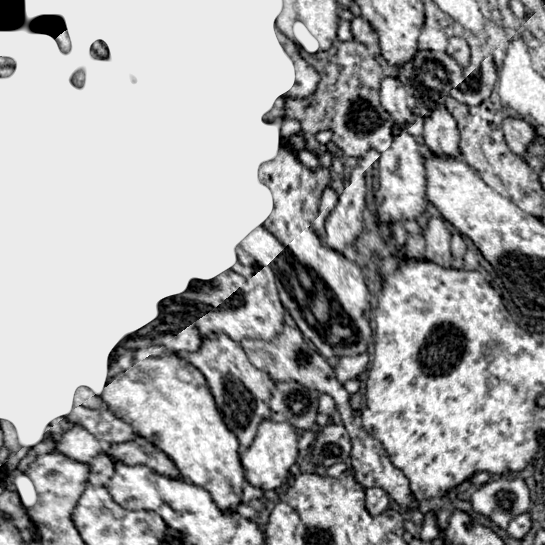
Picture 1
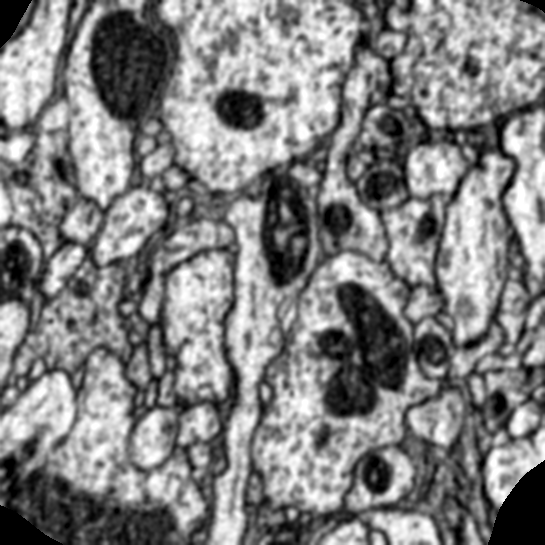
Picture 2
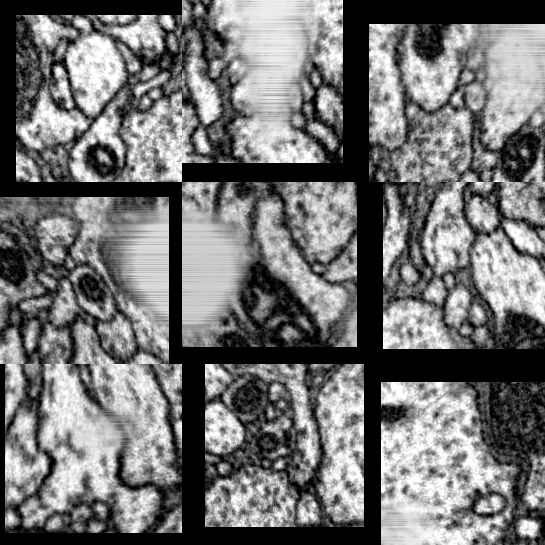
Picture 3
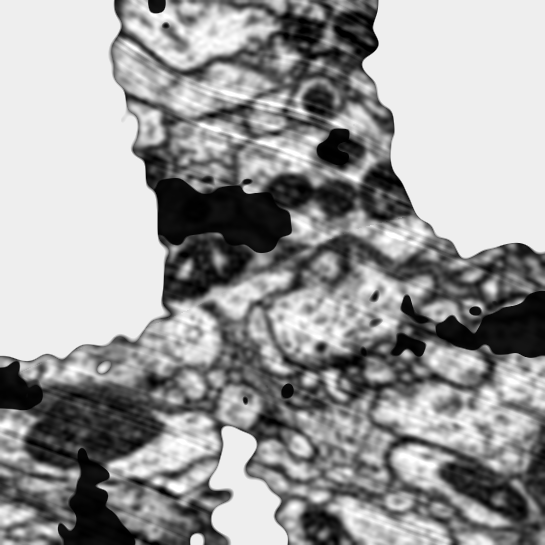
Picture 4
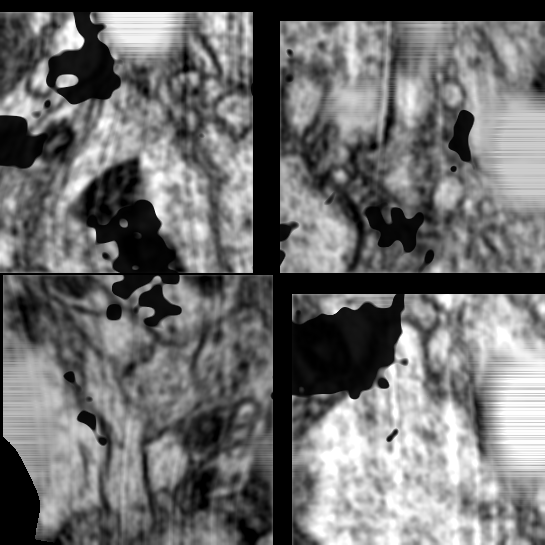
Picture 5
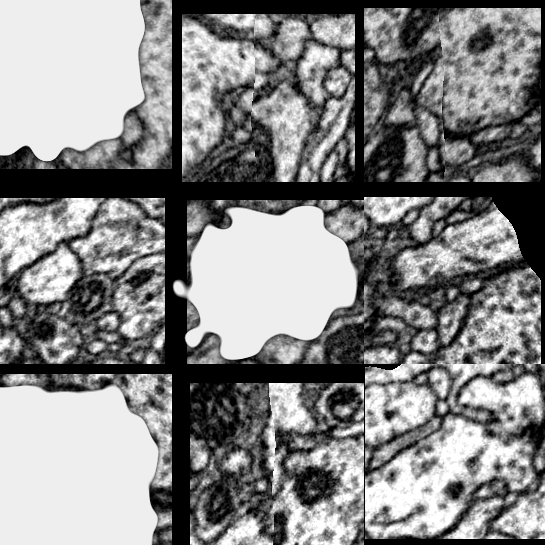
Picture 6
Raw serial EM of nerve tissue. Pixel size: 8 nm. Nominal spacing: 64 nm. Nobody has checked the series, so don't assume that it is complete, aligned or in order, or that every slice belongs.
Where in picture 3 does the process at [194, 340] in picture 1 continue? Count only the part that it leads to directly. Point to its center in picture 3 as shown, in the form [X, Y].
[119, 340]

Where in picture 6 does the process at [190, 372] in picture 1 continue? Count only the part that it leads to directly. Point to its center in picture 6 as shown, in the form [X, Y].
[19, 238]

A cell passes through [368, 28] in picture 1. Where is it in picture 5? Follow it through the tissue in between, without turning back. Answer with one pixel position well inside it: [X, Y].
[451, 93]

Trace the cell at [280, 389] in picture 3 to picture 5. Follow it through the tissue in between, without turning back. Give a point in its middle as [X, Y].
[244, 414]

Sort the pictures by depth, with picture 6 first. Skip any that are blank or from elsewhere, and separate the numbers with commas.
6, 5, 4, 3, 2, 1

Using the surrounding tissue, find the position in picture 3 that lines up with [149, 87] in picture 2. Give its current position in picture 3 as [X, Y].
[501, 395]

